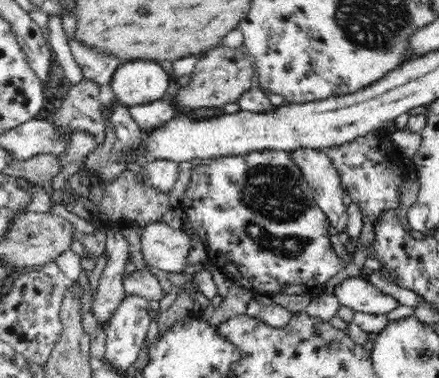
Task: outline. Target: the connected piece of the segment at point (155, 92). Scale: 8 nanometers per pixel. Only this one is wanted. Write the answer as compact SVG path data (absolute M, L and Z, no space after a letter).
M153 60L121 62L111 81L117 103L131 107L166 97L169 75Z

